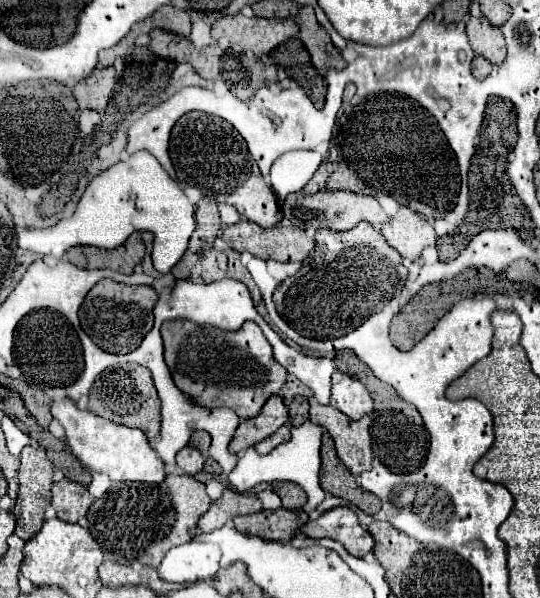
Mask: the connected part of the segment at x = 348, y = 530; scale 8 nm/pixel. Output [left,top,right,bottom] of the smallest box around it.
[301,506,373,558]

